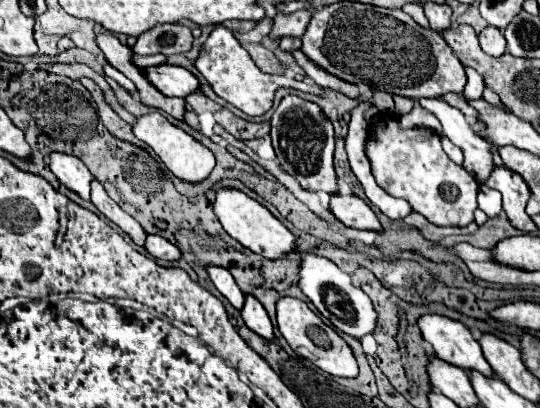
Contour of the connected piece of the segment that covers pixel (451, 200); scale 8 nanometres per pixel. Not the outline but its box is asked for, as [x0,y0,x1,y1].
[365,116,479,226]

